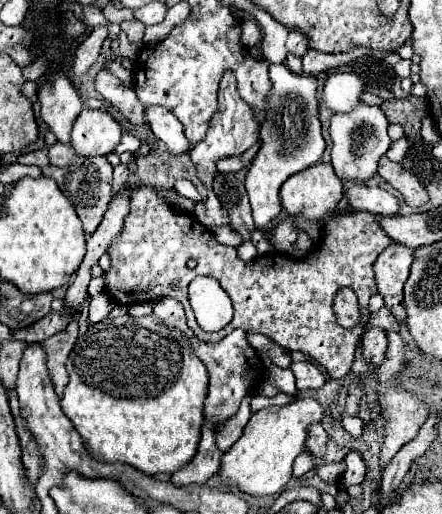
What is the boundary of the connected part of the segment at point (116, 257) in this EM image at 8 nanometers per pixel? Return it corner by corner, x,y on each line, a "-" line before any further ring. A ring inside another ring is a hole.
138,183
136,187
128,187
128,193
130,213
126,215
122,235
114,237
106,251
110,255
110,269
104,271
104,291
118,305
130,307
154,303
158,297
174,297
186,311
188,327
202,341
220,341
240,327
246,333
270,337
284,351
308,353
316,363
326,367
332,379
340,379
352,369
354,349
364,333
364,325
352,329
340,327
332,311
332,299
338,289
350,287
358,295
360,311
368,317
368,301
376,293
372,265
376,257
394,243
386,231
380,229
376,215
332,215
322,223
320,241
308,255
290,257
270,251
246,263
238,259
234,247
218,243
192,213
174,213
152,185
-
190,257
198,259
196,269
186,267
-
198,275
214,277
222,289
230,293
234,305
234,319
216,333
206,333
198,327
188,301
188,283

